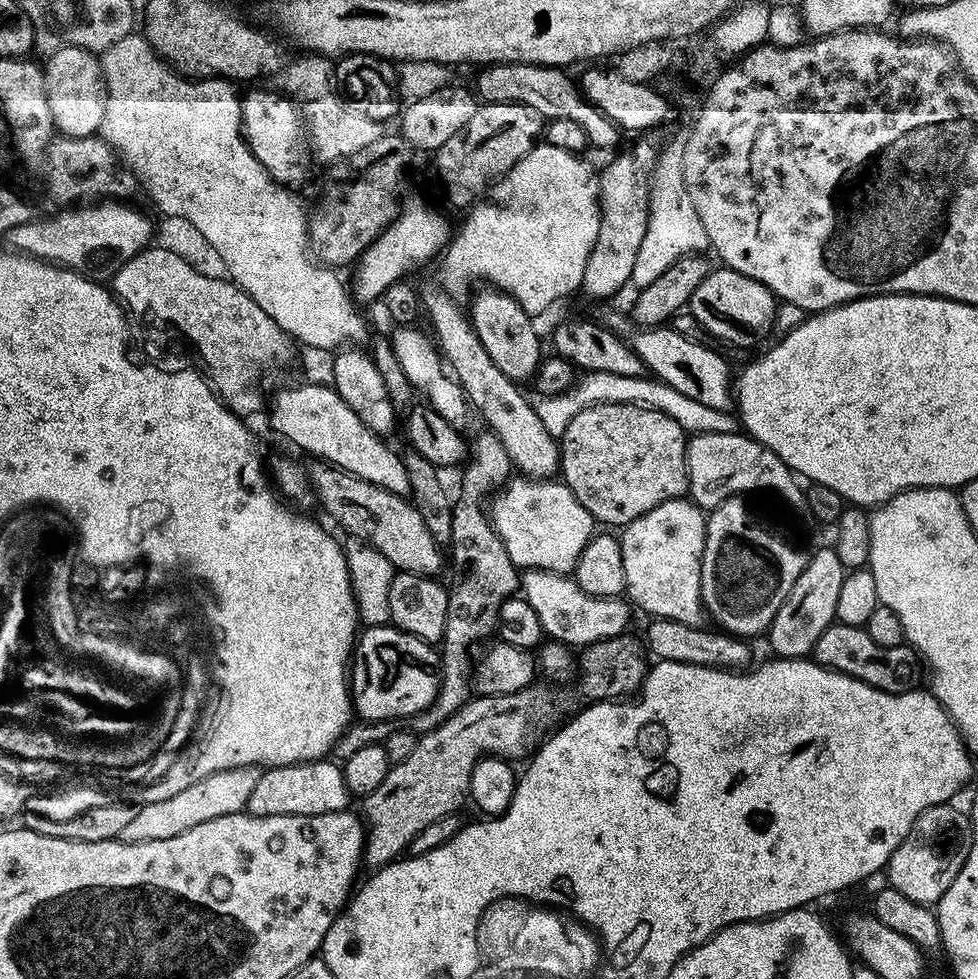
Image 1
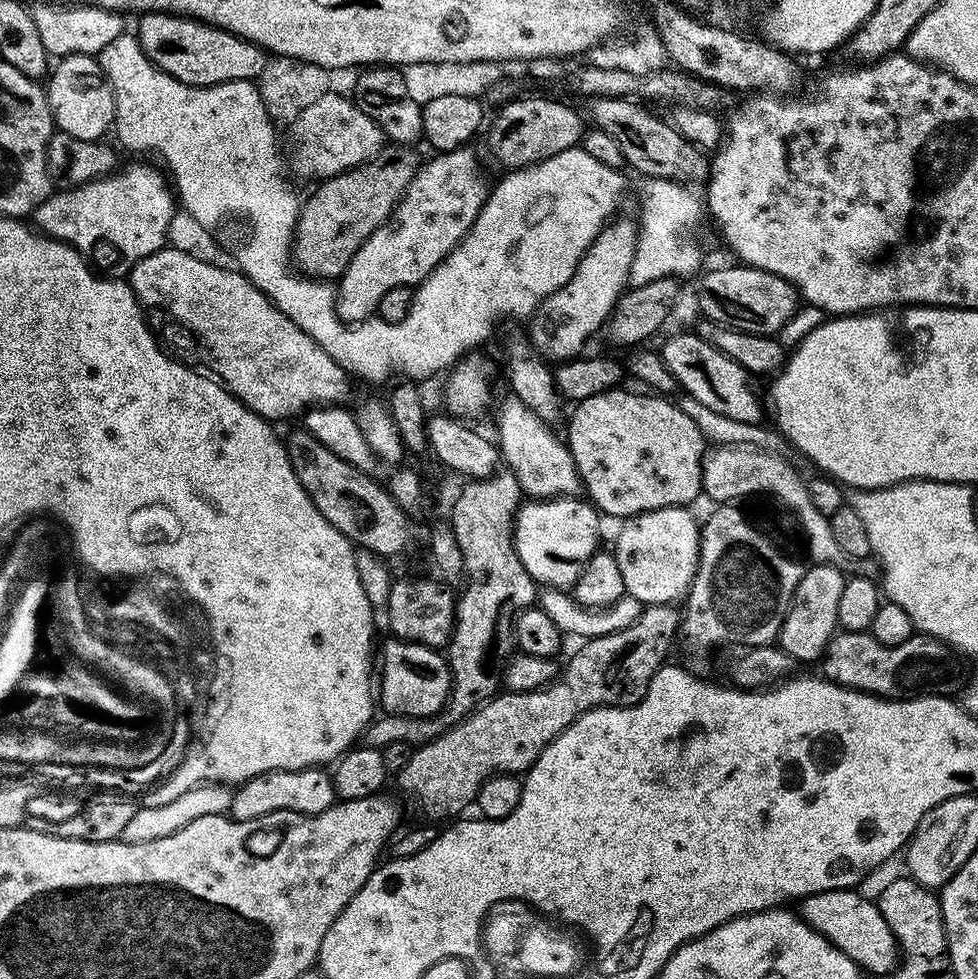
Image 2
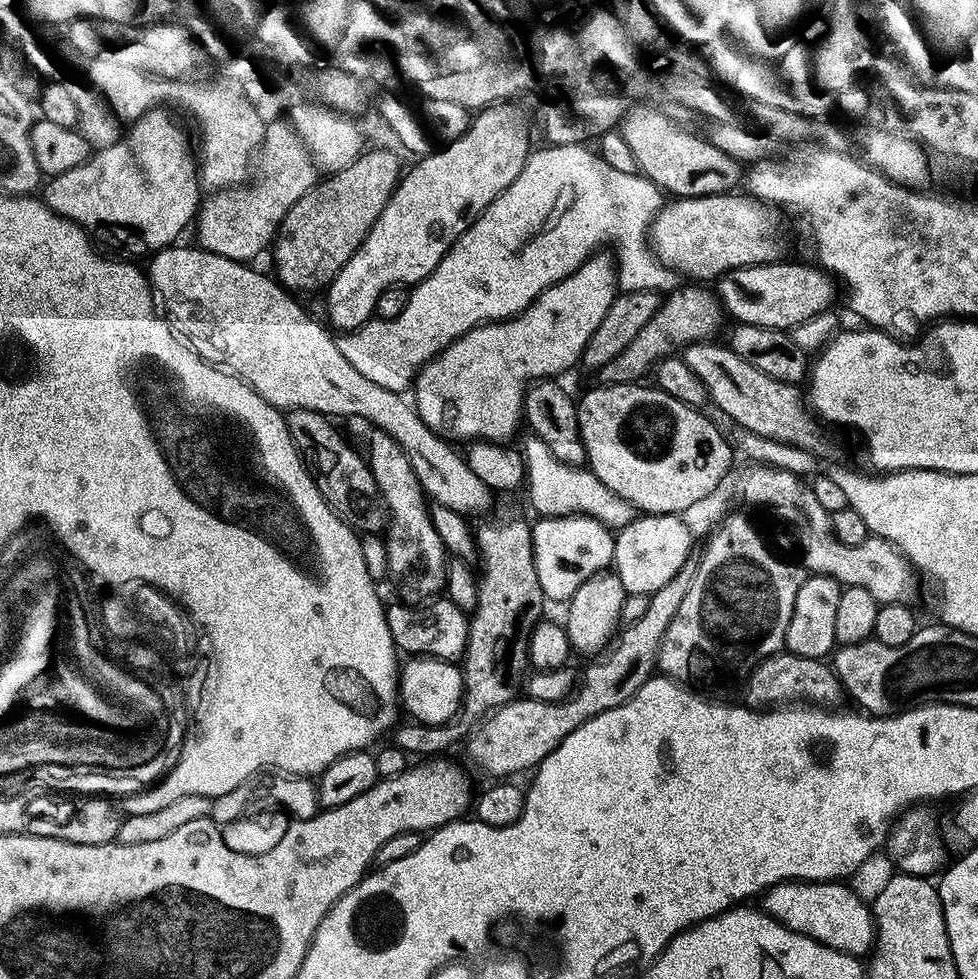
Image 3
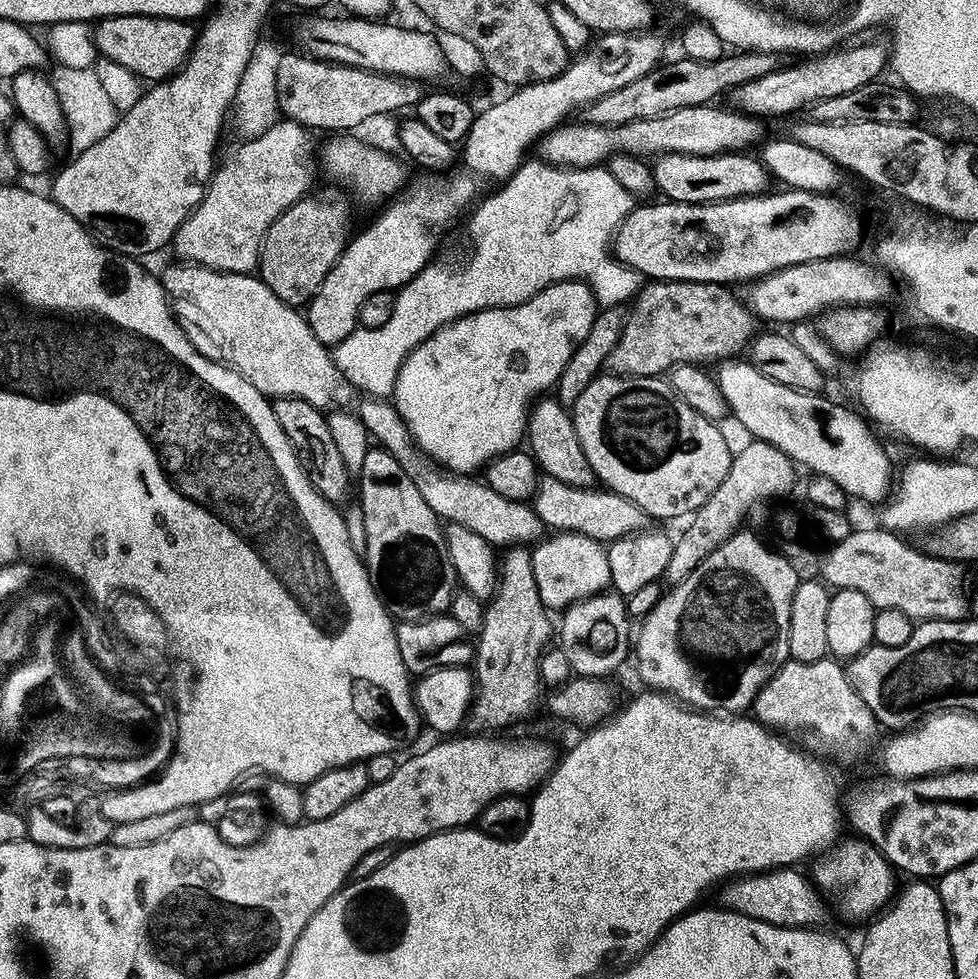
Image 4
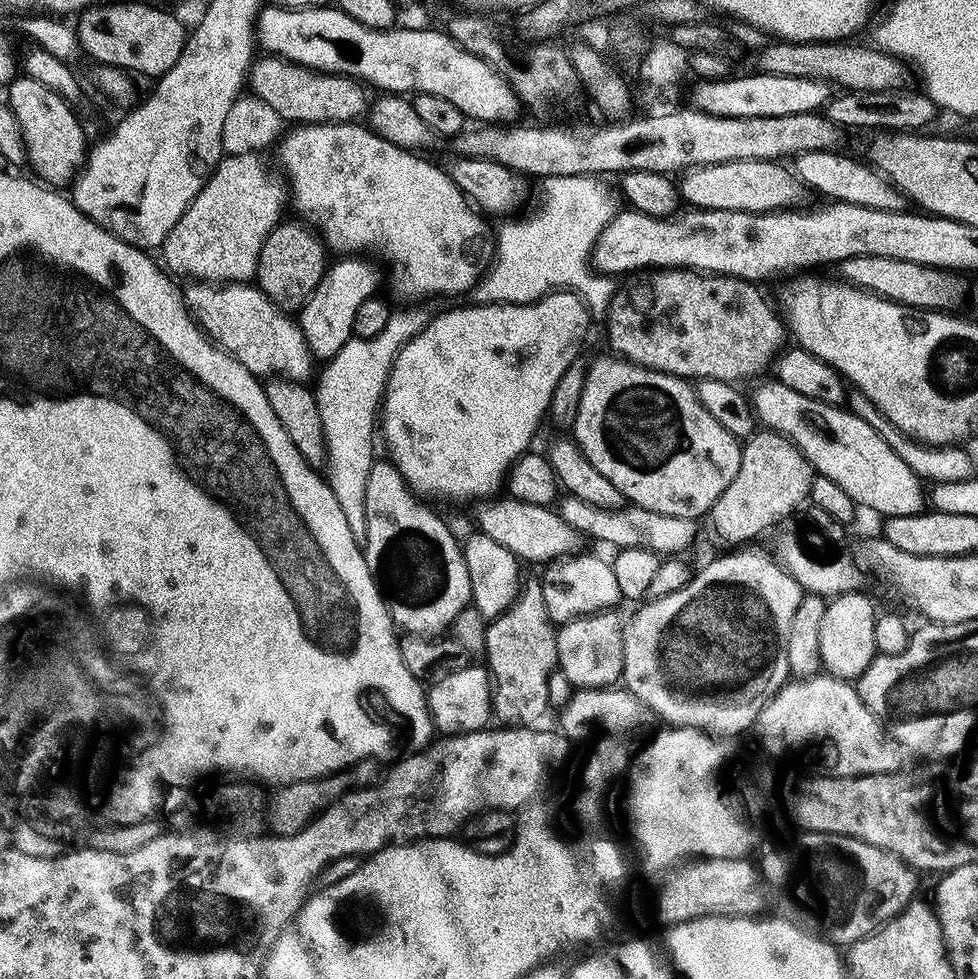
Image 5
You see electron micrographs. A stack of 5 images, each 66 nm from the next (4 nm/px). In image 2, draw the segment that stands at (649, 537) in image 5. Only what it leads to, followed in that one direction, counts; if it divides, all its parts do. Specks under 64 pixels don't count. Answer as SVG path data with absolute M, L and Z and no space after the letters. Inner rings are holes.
M511 394L505 395L506 398L500 404L500 413L496 416L496 432L498 437L498 447L503 463L506 468L513 472L518 480L518 486L521 487L523 495L537 500L550 500L562 496L576 496L581 491L580 475L576 469L576 463L569 452L567 443L560 440L552 433L553 429L544 421L539 420L531 410Z

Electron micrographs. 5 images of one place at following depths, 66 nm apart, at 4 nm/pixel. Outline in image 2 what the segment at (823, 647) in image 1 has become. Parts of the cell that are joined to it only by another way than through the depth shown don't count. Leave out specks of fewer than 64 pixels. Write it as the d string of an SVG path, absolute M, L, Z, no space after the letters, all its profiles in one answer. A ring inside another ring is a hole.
M837 631L822 657L823 675L841 688L855 688L885 700L906 700L925 694L951 693L956 680L953 649L935 636L913 634L902 646L882 646L871 631Z

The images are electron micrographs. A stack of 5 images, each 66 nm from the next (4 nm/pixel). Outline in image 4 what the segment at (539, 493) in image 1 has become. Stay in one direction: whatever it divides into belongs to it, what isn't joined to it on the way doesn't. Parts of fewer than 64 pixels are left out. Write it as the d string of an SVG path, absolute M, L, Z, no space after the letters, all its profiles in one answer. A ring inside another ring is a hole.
M576 532L552 534L549 540L541 539L531 553L534 582L538 582L538 594L549 610L568 608L578 600L605 591L612 583L605 545L589 536L579 536Z

